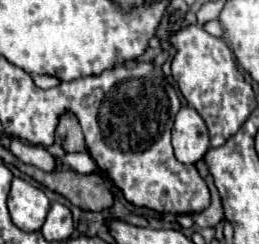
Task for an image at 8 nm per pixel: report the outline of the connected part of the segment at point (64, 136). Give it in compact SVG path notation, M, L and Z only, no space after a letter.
M65 114L59 120L57 132L55 132L55 142L59 146L63 146L65 152L87 152L81 126L77 124L77 120L75 120L73 114Z

